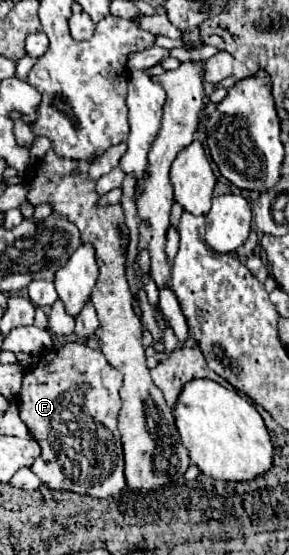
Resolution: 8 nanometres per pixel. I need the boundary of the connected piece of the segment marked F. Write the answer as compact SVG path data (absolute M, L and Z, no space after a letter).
M65 343L51 353L43 355L39 363L23 375L21 391L17 393L19 415L29 433L41 447L39 459L31 471L53 491L73 491L91 497L113 497L125 489L123 477L123 449L117 431L117 415L121 409L119 389L123 375L107 363L101 351L91 349L87 343Z

